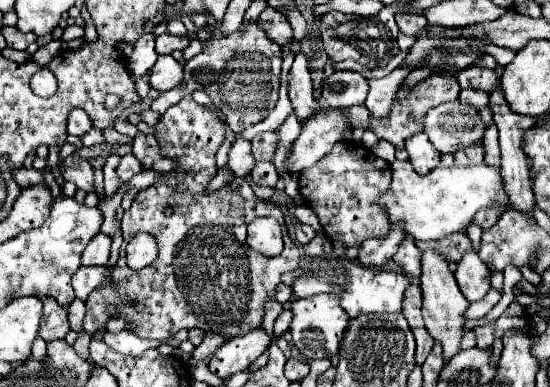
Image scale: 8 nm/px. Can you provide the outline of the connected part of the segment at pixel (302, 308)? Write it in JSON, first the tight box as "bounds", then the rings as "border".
{"bounds":[289,293,349,359],"border":[[[333,293],[315,295],[309,299],[297,299],[293,301],[293,321],[289,331],[293,333],[293,343],[299,349],[299,353],[307,359],[331,359],[339,351],[339,343],[343,339],[343,331],[347,327],[349,315],[341,309],[339,297]]]}

